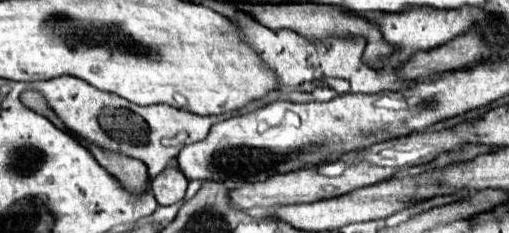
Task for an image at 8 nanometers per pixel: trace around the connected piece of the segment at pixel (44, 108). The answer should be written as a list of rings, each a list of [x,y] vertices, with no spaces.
[[[31,90],[23,92],[23,94],[21,94],[21,102],[23,102],[29,110],[33,110],[33,112],[37,112],[37,114],[49,118],[51,122],[55,122],[55,126],[61,126],[63,130],[67,130],[67,128],[59,122],[59,118],[55,118],[55,116],[51,114],[51,108],[47,106],[47,102],[43,102],[43,96],[41,96],[39,92],[35,92],[35,90],[33,90],[33,92],[31,92]]]

